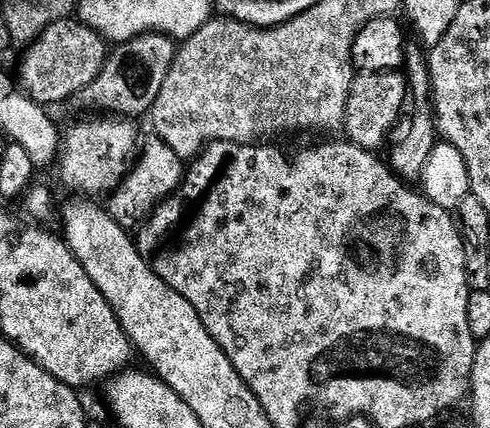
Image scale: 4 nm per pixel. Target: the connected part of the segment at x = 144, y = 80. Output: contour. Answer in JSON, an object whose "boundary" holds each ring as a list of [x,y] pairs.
{"boundary":[[[159,32],[139,35],[127,43],[116,46],[108,54],[97,80],[87,86],[79,96],[80,102],[101,110],[98,112],[122,118],[137,119],[141,114],[148,114],[153,101],[161,91],[166,74],[172,67],[176,50],[176,42],[170,36]]]}

